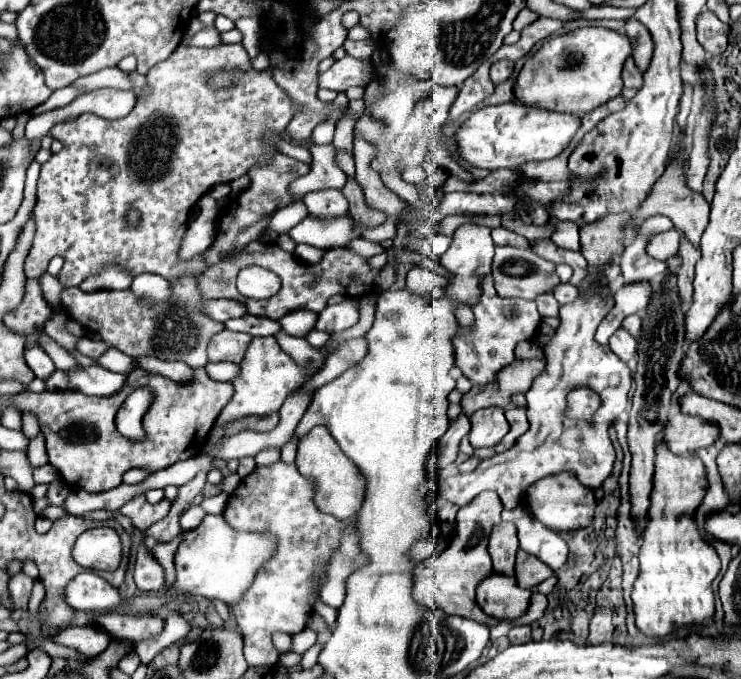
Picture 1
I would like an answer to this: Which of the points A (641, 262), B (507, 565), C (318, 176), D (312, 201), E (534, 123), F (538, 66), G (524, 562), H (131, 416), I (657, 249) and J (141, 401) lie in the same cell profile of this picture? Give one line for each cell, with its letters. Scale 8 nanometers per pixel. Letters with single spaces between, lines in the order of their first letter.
A
B
C
D
E
F
G
H J
I

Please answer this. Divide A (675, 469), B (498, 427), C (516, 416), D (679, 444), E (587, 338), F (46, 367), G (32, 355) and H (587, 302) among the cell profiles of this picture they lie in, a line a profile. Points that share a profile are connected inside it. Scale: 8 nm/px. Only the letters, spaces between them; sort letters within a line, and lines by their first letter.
A
B
C
D
E H
F G

